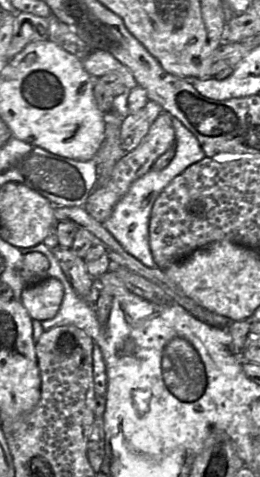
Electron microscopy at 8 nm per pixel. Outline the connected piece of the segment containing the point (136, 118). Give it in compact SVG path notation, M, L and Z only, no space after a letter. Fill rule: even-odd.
M151 100L136 113L122 116L120 143L125 153L134 150L148 133L155 119L163 112L162 107Z

